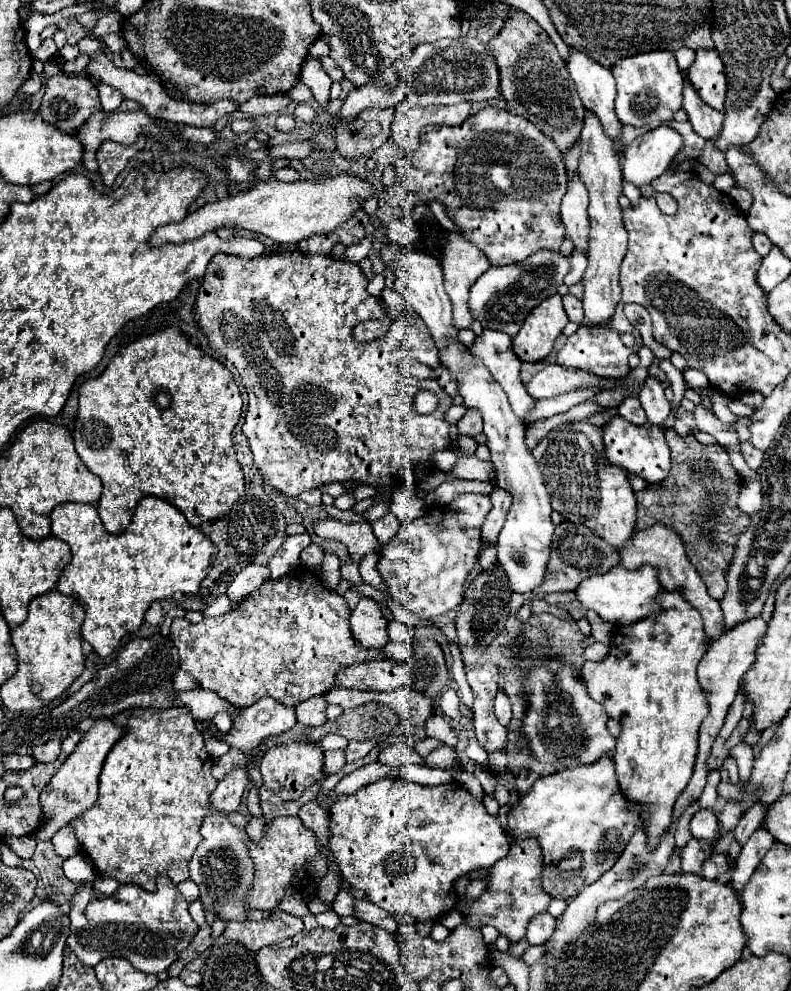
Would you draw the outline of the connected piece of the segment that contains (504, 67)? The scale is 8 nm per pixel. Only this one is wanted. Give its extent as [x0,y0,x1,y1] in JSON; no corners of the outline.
[488,7,586,153]

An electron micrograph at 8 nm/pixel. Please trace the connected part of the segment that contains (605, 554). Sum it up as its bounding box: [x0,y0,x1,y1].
[522,521,616,613]

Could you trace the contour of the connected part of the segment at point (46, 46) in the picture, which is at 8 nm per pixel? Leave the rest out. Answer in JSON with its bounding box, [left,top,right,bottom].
[34,39,58,61]

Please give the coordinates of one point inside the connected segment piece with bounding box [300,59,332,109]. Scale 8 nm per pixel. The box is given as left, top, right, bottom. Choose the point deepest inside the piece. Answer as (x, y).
(313, 75)

